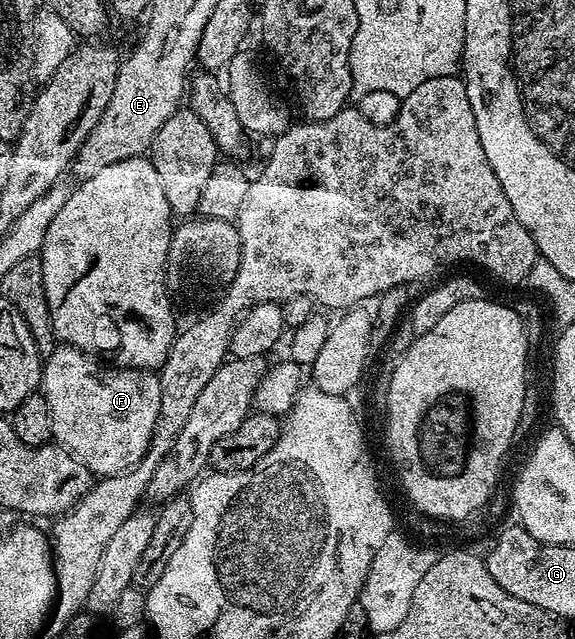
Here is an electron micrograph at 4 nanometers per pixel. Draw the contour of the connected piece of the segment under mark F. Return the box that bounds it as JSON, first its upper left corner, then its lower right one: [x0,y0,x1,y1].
[39,346,161,476]

